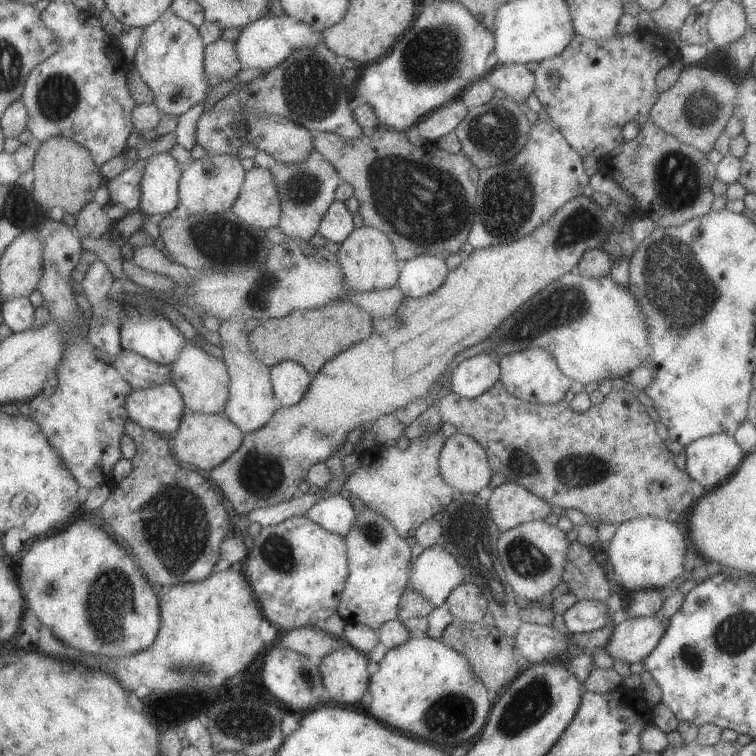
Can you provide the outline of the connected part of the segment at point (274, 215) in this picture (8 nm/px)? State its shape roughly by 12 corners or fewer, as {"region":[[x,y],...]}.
{"region":[[256,165],[232,210],[256,229],[278,228],[273,172]]}

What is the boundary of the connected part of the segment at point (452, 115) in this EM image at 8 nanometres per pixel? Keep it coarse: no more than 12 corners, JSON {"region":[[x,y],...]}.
{"region":[[460,98],[433,111],[416,126],[426,142],[456,131],[468,114]]}

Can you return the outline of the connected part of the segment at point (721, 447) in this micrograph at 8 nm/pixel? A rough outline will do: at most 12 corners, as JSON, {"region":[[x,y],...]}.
{"region":[[731,436],[685,447],[686,472],[707,492],[744,456]]}

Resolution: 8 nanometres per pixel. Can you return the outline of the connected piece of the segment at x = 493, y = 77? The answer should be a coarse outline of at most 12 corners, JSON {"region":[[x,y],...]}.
{"region":[[523,64],[492,68],[486,80],[515,103],[533,93],[534,75]]}

